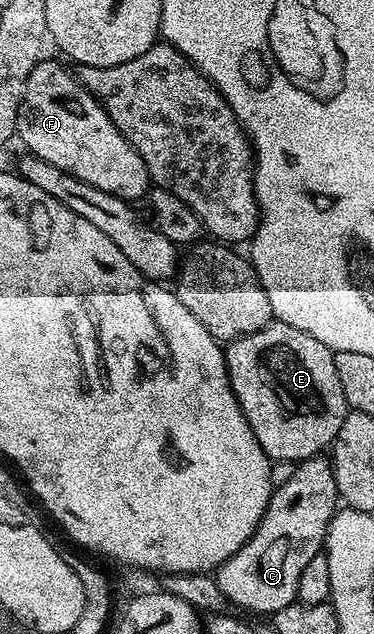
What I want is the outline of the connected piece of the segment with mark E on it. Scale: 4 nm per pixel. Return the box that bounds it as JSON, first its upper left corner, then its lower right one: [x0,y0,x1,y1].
[225,322,349,462]

